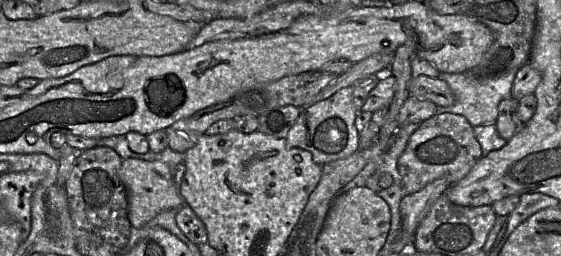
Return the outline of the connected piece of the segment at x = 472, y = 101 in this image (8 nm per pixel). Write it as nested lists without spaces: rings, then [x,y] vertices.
[[[511,71],[505,76],[489,79],[479,78],[473,74],[440,73],[439,78],[444,80],[455,95],[455,102],[448,107],[439,107],[439,113],[448,112],[464,116],[473,126],[496,125],[499,103],[511,96],[513,81],[517,71]]]

